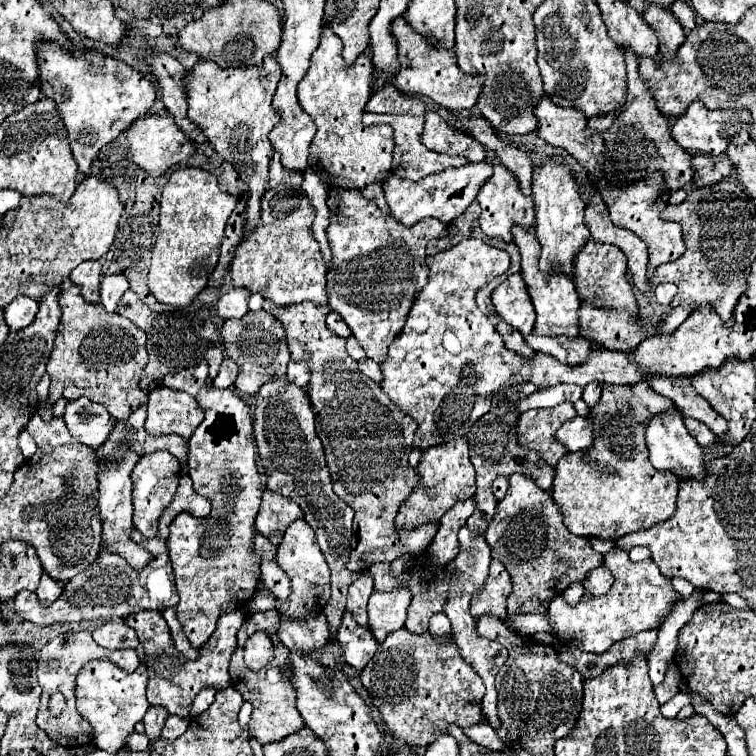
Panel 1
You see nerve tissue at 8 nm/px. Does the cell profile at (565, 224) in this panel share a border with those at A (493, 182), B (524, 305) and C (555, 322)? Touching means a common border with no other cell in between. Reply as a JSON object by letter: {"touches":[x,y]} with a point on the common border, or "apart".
{"A":{"touches":[534,211]},"B":"apart","C":{"touches":[540,255]}}

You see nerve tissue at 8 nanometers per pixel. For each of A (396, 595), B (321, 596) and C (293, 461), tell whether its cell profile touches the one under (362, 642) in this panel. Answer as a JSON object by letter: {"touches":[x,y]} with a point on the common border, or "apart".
{"A":{"touches":[373,635]},"B":"apart","C":{"touches":[340,623]}}

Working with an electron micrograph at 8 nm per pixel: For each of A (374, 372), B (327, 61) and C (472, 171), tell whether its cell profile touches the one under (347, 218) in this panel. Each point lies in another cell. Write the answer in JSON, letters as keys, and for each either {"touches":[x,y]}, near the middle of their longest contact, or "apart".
{"A":{"touches":[373,359]},"B":{"touches":[344,188]},"C":{"touches":[423,218]}}

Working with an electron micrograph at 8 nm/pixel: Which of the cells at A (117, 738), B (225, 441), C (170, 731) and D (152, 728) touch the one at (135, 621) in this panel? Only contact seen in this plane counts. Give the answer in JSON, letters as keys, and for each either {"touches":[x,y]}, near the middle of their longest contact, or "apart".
{"A":{"touches":[147,680]},"B":{"touches":[216,623]},"C":{"touches":[179,716]},"D":{"touches":[162,706]}}

